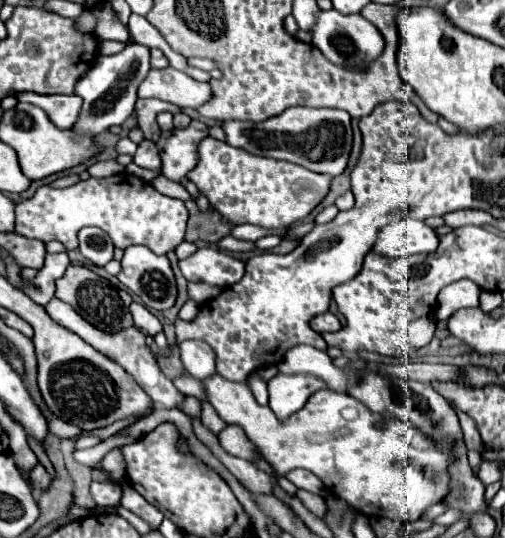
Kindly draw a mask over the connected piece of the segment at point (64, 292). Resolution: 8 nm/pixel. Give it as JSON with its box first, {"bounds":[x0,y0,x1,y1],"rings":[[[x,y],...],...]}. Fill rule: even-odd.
{"bounds":[55,264,133,330],"rings":[[[71,264],[65,274],[55,280],[55,296],[67,304],[71,304],[75,308],[75,312],[79,312],[87,322],[99,326],[101,330],[121,330],[125,326],[133,326],[131,314],[129,314],[129,304],[133,302],[133,298],[129,296],[129,292],[113,286],[109,280],[97,276],[95,272],[91,272],[85,266],[75,266]]]}

